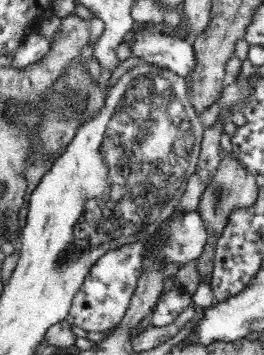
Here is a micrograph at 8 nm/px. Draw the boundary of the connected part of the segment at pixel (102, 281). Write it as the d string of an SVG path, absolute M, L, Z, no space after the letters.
M177 206L169 218L163 221L153 233L145 234L127 245L118 246L117 249L107 249L99 257L74 295L67 313L67 321L86 332L107 331L113 325L117 325L127 313L137 284L149 273L147 259L152 261L152 265L158 271L163 270L169 261L182 268L203 253L203 245L206 242L207 229L200 213L193 209L181 210Z

